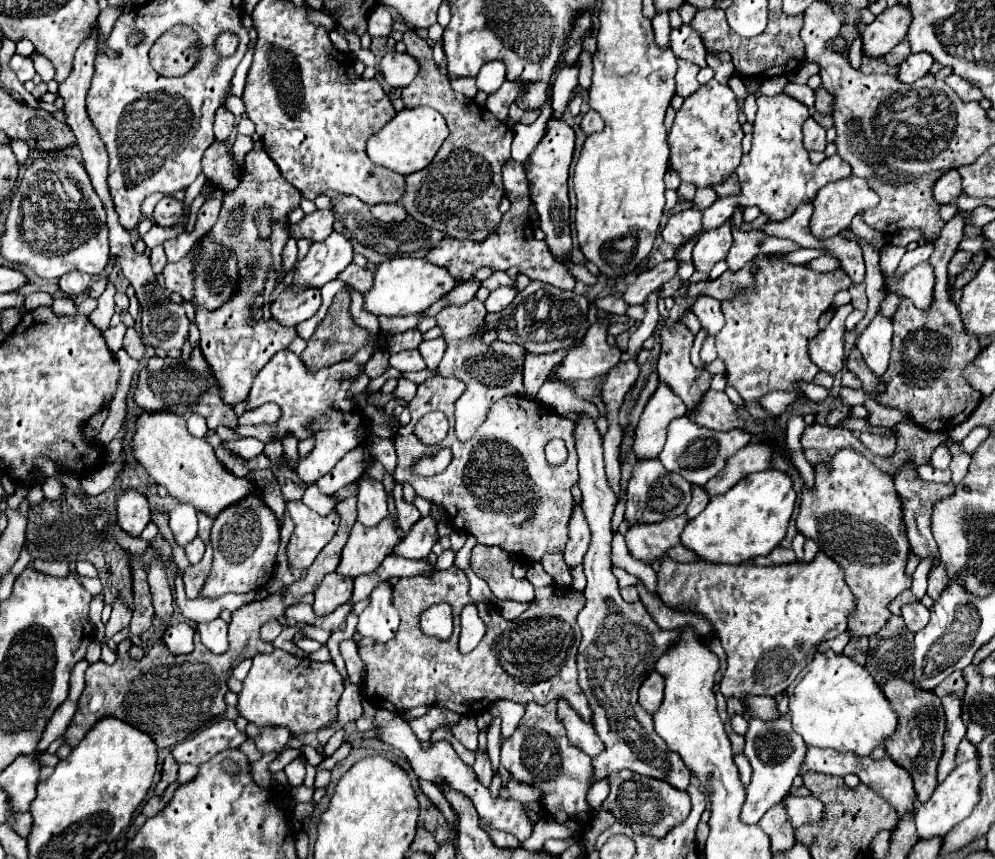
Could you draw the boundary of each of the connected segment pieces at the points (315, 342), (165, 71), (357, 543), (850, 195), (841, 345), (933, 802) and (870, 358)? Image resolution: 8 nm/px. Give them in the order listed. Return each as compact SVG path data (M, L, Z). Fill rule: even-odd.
M345 286L335 294L335 298L327 310L327 316L321 320L321 324L317 326L313 336L307 340L307 348L303 350L301 358L309 370L317 370L321 366L331 366L331 364L349 360L359 348L363 348L363 344L369 344L369 340L371 340L371 334L365 328L357 326L351 318L351 312L349 312L351 294L349 294L349 290L351 290L351 286Z
M173 26L155 40L149 58L151 66L161 76L183 76L195 64L195 54L189 50L197 42L197 34L187 26Z
M391 514L383 518L375 528L363 528L363 524L357 522L343 548L337 572L351 578L371 574L385 560L385 556L391 554L397 542L399 534Z
M849 174L847 178L837 180L837 182L831 182L831 184L823 186L823 188L817 192L817 196L815 196L815 200L813 200L815 212L813 212L813 218L811 218L811 232L813 232L815 236L819 236L819 238L835 236L835 234L839 234L841 230L849 228L851 220L853 220L859 212L863 212L863 210L867 210L867 208L875 208L875 204L879 204L879 196L877 196L871 188L867 188L867 180L859 180L859 176Z
M845 304L835 310L835 316L831 318L829 326L819 332L811 340L809 356L819 366L819 370L829 372L835 376L839 370L843 370L843 358L845 358L845 318L853 312L853 304Z
M973 758L961 766L957 766L943 784L937 786L933 796L923 802L915 804L915 826L917 826L917 836L919 840L929 840L929 838L943 838L955 824L959 824L963 818L967 818L973 810L973 806L979 800L979 774L977 774L977 764L979 760Z
M877 310L875 318L857 338L857 348L861 350L863 360L877 376L881 376L889 366L891 336L893 336L893 320L887 320L887 316L883 316L883 312Z

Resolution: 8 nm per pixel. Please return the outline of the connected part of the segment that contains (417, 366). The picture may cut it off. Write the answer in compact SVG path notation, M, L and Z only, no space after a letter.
M407 350L399 354L391 354L389 364L401 372L417 372L417 370L427 370L423 364L423 356L419 356L417 350Z

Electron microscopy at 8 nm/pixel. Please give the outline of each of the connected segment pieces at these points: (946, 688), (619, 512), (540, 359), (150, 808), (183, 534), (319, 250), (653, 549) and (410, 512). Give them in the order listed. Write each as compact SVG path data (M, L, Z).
M953 672L951 676L947 676L935 690L933 690L937 696L945 696L949 692L955 692L957 696L963 696L965 692L965 678L961 672Z
M626 490L623 491L623 496L621 500L618 501L618 503L616 504L614 515L612 518L612 523L611 523L612 532L618 531L619 525L624 519L625 503L626 503Z
M559 350L553 354L531 354L527 352L525 362L523 362L523 386L525 386L525 396L537 398L539 388L551 374L553 366L561 362L567 356L567 350Z
M177 782L177 784L171 784L171 786L165 790L163 796L151 796L151 798L147 800L147 804L143 806L143 814L145 814L147 818L151 818L151 816L155 816L157 812L161 812L161 810L167 806L167 802L171 800L171 796L173 796L173 792L175 792L177 786L179 786L179 782Z
M179 504L169 512L169 528L177 546L187 546L197 536L197 510L191 504Z
M333 232L325 242L313 242L307 256L297 262L297 274L293 282L299 286L321 288L323 284L335 280L337 274L345 270L351 260L351 242L343 234Z
M687 514L668 518L659 524L635 524L625 534L627 550L635 560L645 564L653 564L659 560L669 548L679 544L679 536L687 526Z
M394 480L393 497L395 501L395 508L397 508L397 522L401 526L401 530L407 533L407 530L413 526L413 522L417 522L421 518L421 514L418 509L411 506L407 500L403 497L403 487L401 484Z

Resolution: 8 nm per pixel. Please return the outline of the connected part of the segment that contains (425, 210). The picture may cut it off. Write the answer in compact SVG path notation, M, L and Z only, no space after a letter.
M407 32L403 36L403 42L407 46L407 54L411 54L421 66L417 78L403 88L401 100L405 102L405 108L435 108L443 114L451 134L427 168L405 178L401 204L415 220L425 226L439 228L451 238L469 238L477 242L485 240L485 236L495 232L501 220L499 202L505 196L501 168L503 162L507 164L507 160L511 158L513 130L505 122L499 122L483 106L451 88L449 76L441 74L441 68L435 64L429 44L421 36L417 36L415 32Z

